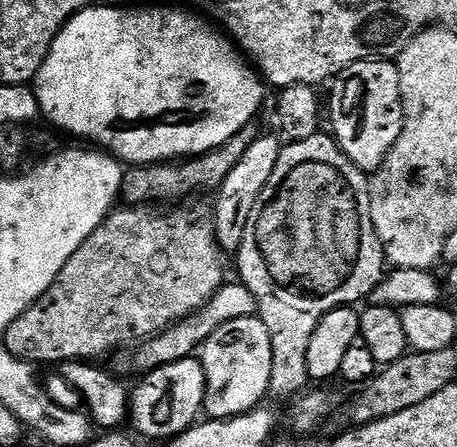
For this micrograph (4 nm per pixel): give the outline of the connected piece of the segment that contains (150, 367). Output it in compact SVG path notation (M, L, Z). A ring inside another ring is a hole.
M240 281L228 282L203 310L198 311L191 318L181 319L176 325L165 330L163 334L154 336L140 344L134 350L134 353L136 353L133 357L133 365L137 370L141 371L140 373L148 373L165 364L188 359L201 346L204 346L204 343L215 329L245 316L255 317L258 311L257 298L255 293L251 293L251 289L247 289L244 283Z

